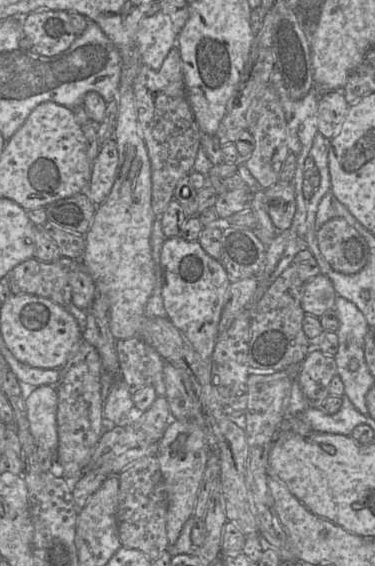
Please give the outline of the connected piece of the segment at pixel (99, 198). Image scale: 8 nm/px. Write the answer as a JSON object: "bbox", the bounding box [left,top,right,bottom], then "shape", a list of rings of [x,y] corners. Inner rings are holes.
{"bbox":[81,139,118,206],"shape":[[[114,139],[104,143],[92,164],[92,176],[87,189],[81,193],[87,194],[97,206],[109,196],[116,178],[118,166],[118,149]]]}

